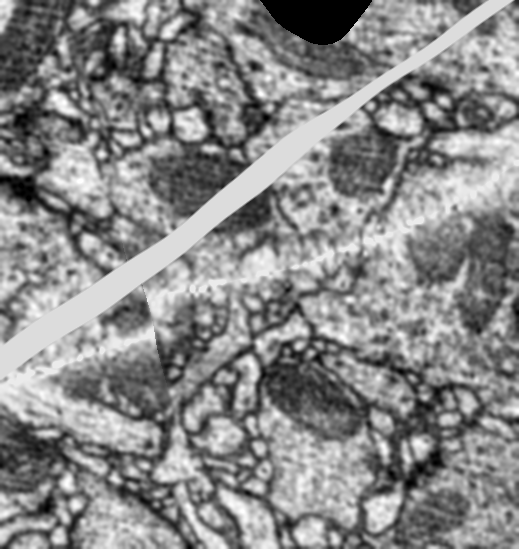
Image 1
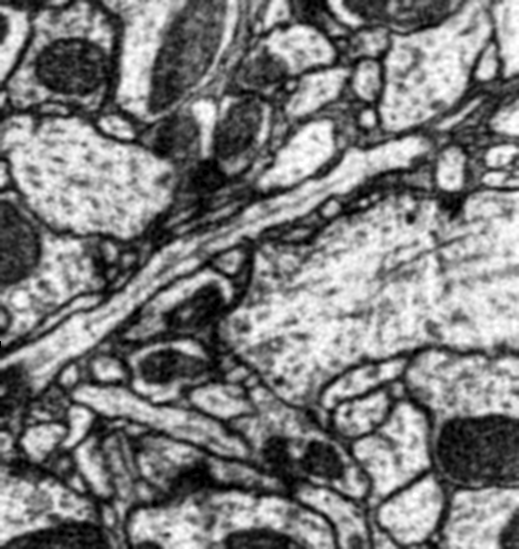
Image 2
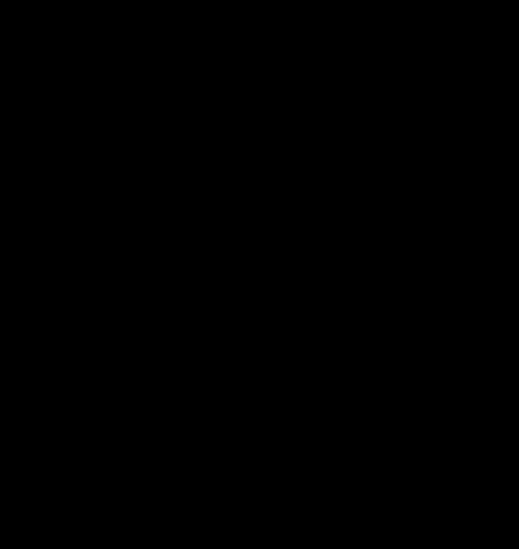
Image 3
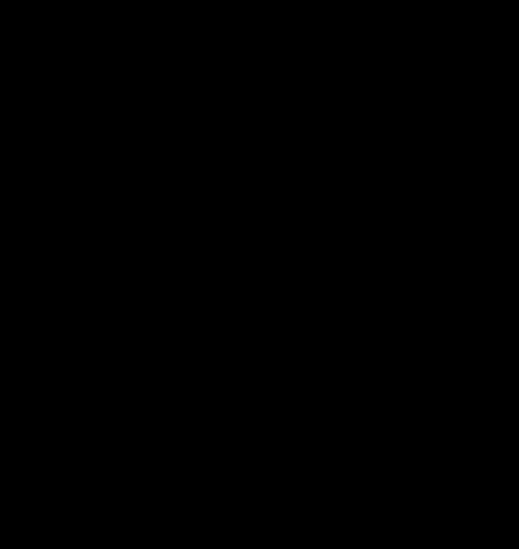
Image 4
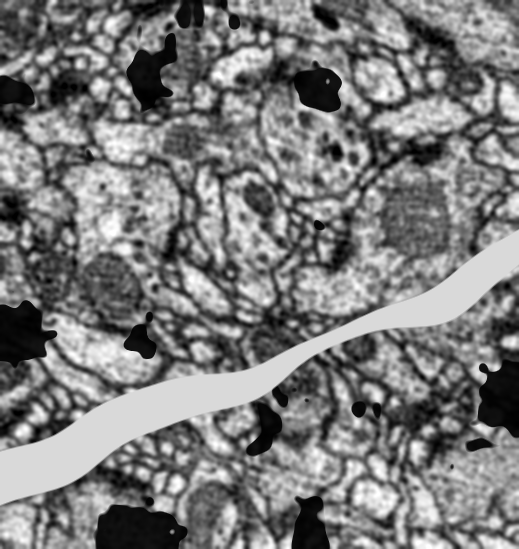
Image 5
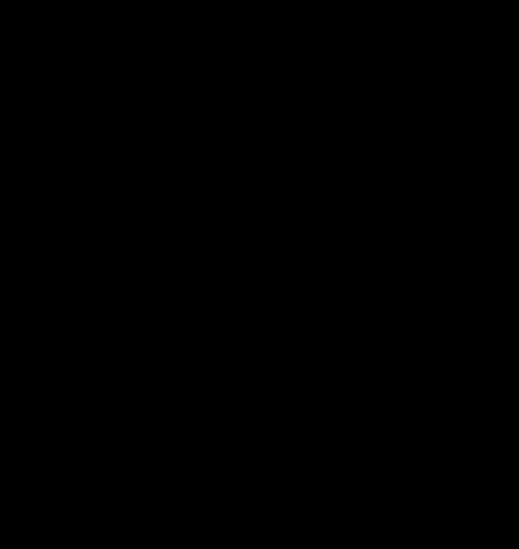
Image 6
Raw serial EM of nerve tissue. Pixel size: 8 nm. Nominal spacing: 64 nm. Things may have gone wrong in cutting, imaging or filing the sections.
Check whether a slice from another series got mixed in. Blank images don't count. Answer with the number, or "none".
2

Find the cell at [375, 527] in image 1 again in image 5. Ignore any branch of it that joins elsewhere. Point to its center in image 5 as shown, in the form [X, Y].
[379, 501]

